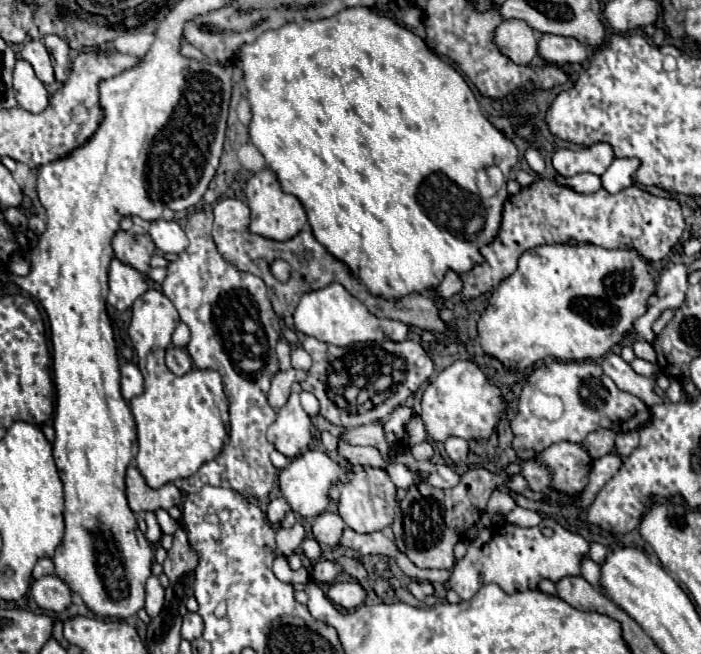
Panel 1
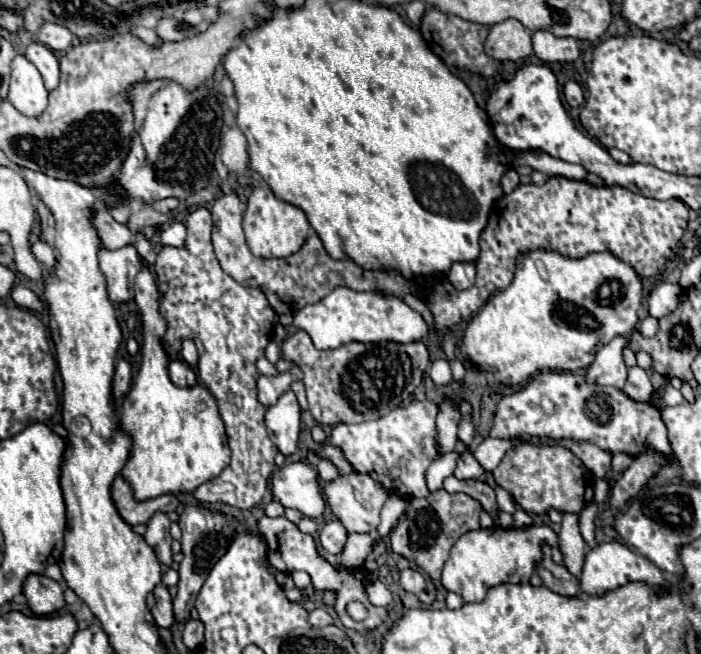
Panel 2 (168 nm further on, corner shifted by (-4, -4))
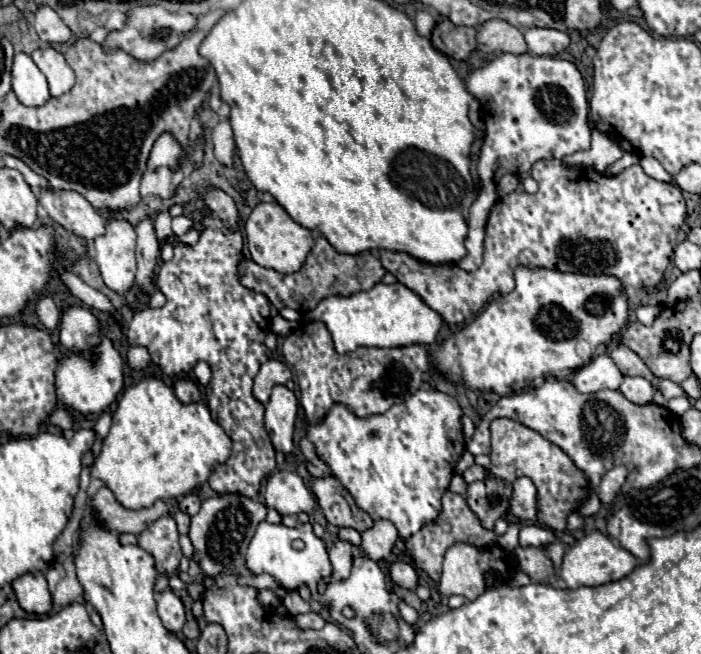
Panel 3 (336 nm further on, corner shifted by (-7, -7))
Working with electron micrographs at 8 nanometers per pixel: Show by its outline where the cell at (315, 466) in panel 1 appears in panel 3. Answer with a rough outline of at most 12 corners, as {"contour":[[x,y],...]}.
{"contour":[[296,472],[270,474],[266,506],[312,514],[314,494]]}

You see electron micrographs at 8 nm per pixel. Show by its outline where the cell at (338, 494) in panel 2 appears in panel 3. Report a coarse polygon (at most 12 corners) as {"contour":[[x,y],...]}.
{"contour":[[334,476],[314,480],[312,492],[330,524],[372,528]]}

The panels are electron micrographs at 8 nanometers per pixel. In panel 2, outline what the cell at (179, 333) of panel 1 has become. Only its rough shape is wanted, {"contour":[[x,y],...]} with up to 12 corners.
{"contour":[[183,341],[181,357],[197,367],[197,349],[193,341]]}

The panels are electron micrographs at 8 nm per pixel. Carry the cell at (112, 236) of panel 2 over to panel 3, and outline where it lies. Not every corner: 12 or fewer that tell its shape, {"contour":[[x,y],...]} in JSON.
{"contour":[[44,190],[50,218],[86,240],[106,218],[78,192]]}

